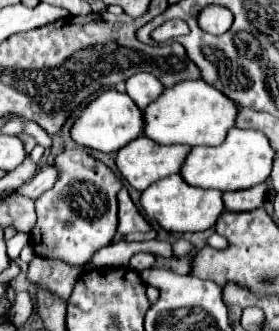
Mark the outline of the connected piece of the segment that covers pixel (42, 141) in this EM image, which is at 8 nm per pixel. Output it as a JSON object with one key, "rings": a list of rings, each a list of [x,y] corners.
{"rings":[[[26,120],[26,134],[36,136],[36,142],[38,142],[40,146],[44,146],[44,148],[48,148],[48,150],[50,150],[50,146],[52,146],[50,136],[48,136],[48,134],[46,134],[42,128],[34,126],[34,122],[30,122],[30,120]]]}

